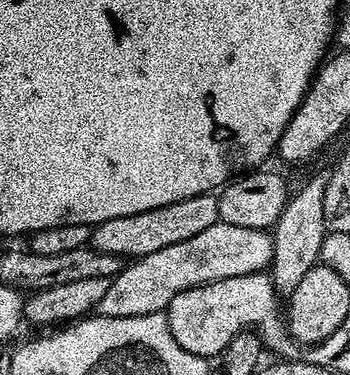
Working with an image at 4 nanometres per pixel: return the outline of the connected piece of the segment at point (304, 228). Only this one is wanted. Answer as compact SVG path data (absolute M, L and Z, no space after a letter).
M323 175L313 177L298 192L295 191L273 226L273 259L269 266L269 276L278 298L288 299L293 296L303 277L320 262L321 251L327 241L323 219L327 180Z

